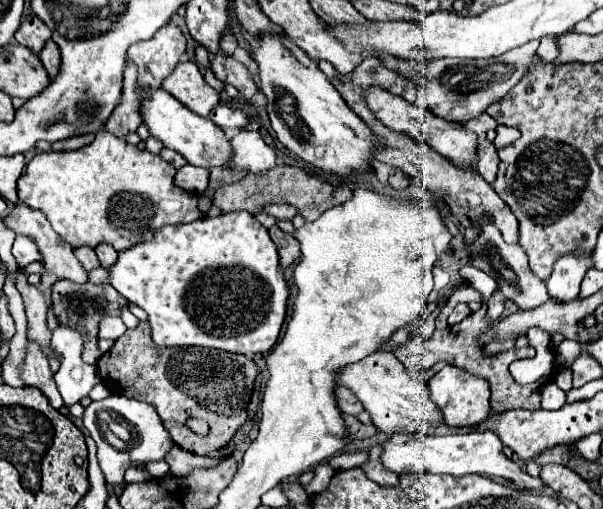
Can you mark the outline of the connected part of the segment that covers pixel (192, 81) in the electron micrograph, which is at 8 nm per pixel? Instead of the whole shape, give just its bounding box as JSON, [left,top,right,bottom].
[162,60,220,116]

